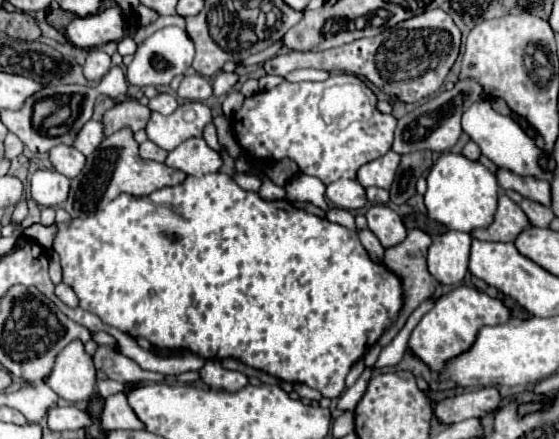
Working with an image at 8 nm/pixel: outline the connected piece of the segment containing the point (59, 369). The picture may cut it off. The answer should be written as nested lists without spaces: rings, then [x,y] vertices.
[[[80,340],[70,342],[56,358],[48,376],[48,386],[66,402],[82,402],[94,394],[96,368],[92,358],[84,352]]]

